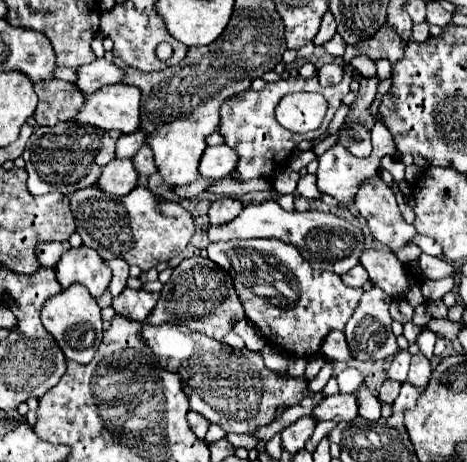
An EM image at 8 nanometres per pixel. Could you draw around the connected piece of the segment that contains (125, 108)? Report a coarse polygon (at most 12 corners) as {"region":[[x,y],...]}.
{"region":[[116,83],[86,95],[74,121],[138,131],[140,91]]}

